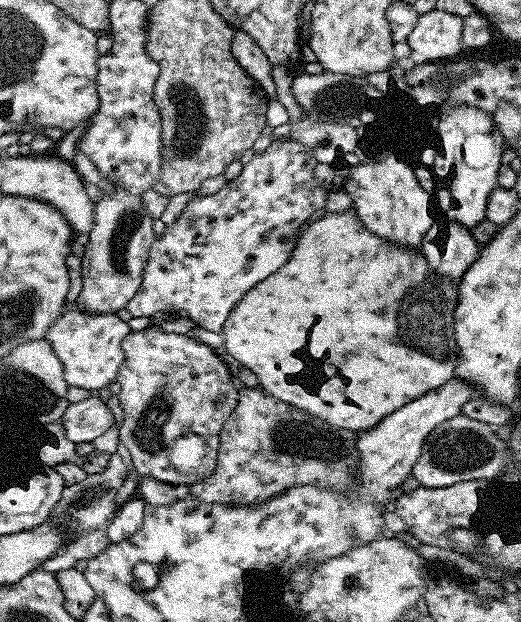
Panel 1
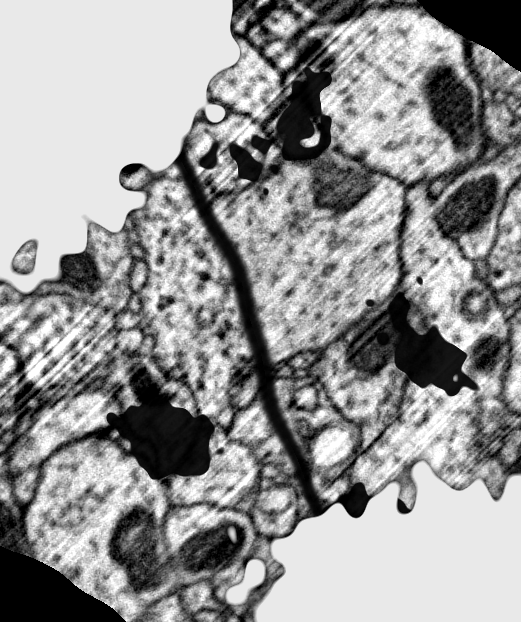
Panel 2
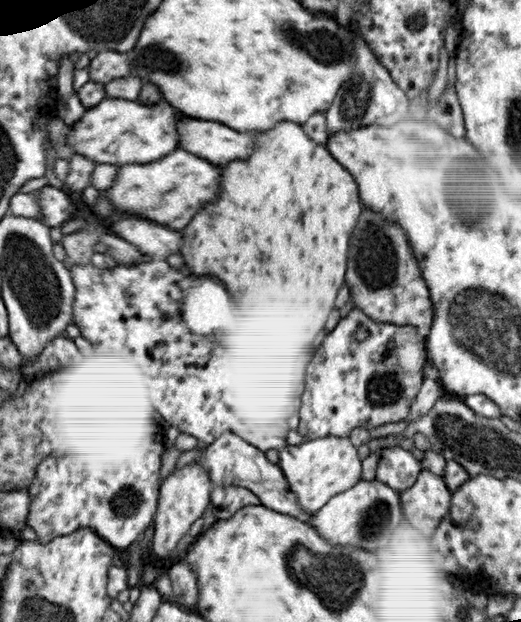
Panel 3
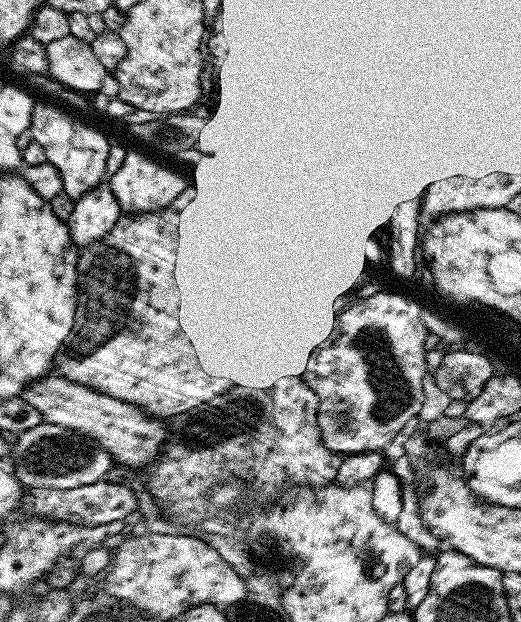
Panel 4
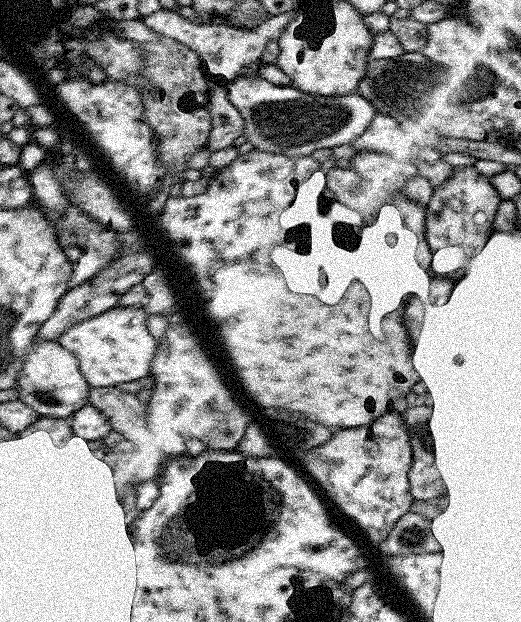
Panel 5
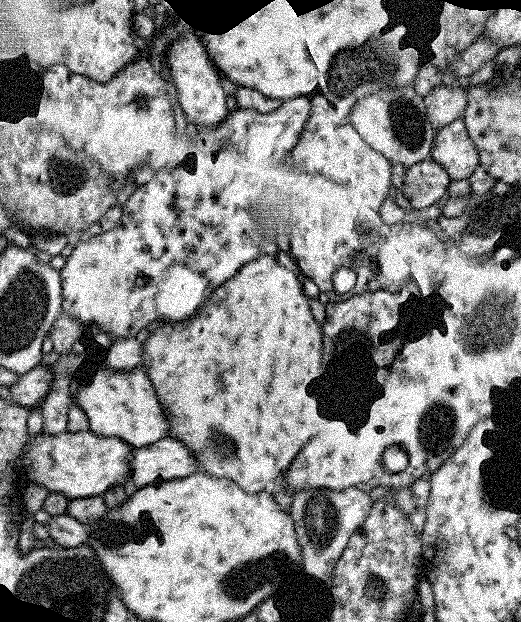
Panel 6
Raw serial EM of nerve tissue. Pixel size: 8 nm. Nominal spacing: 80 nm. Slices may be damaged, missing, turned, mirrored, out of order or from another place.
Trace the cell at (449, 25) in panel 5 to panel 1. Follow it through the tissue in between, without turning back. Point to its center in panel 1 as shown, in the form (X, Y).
(439, 34)

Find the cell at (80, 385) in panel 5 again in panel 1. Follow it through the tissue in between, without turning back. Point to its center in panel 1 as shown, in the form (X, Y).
(31, 383)

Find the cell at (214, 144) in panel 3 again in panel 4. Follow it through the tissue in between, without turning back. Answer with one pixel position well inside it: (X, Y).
(93, 212)

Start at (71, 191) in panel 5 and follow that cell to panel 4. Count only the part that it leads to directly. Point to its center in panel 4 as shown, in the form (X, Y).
(445, 190)

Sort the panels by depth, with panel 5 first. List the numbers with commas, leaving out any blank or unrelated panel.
5, 3, 6, 2, 1, 4

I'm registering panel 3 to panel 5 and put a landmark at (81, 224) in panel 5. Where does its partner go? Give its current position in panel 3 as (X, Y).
(207, 509)

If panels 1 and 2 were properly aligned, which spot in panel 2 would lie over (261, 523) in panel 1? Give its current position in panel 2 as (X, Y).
(424, 418)

